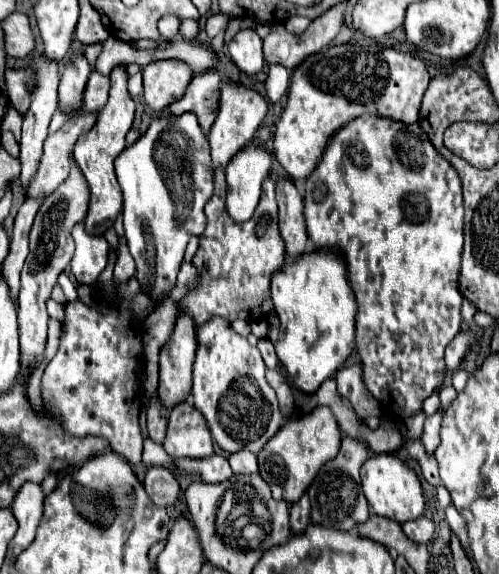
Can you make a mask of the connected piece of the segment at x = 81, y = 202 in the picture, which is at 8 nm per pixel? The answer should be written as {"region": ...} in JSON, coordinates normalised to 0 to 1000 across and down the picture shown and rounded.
{"region":[[[142,280],[138,308],[94,350],[86,350],[82,364],[74,368],[70,389],[62,395],[58,444],[42,472],[42,507],[38,507],[38,598],[42,598],[38,653],[50,664],[50,671],[62,664],[70,646],[90,629],[94,559],[98,559],[98,549],[90,542],[90,524],[98,521],[102,503],[114,493],[114,479],[130,472],[130,465],[142,458],[146,448],[142,399],[162,382],[170,382],[174,354],[178,354],[178,329],[170,322],[170,308],[162,308],[162,294],[154,294],[154,280]]]}

